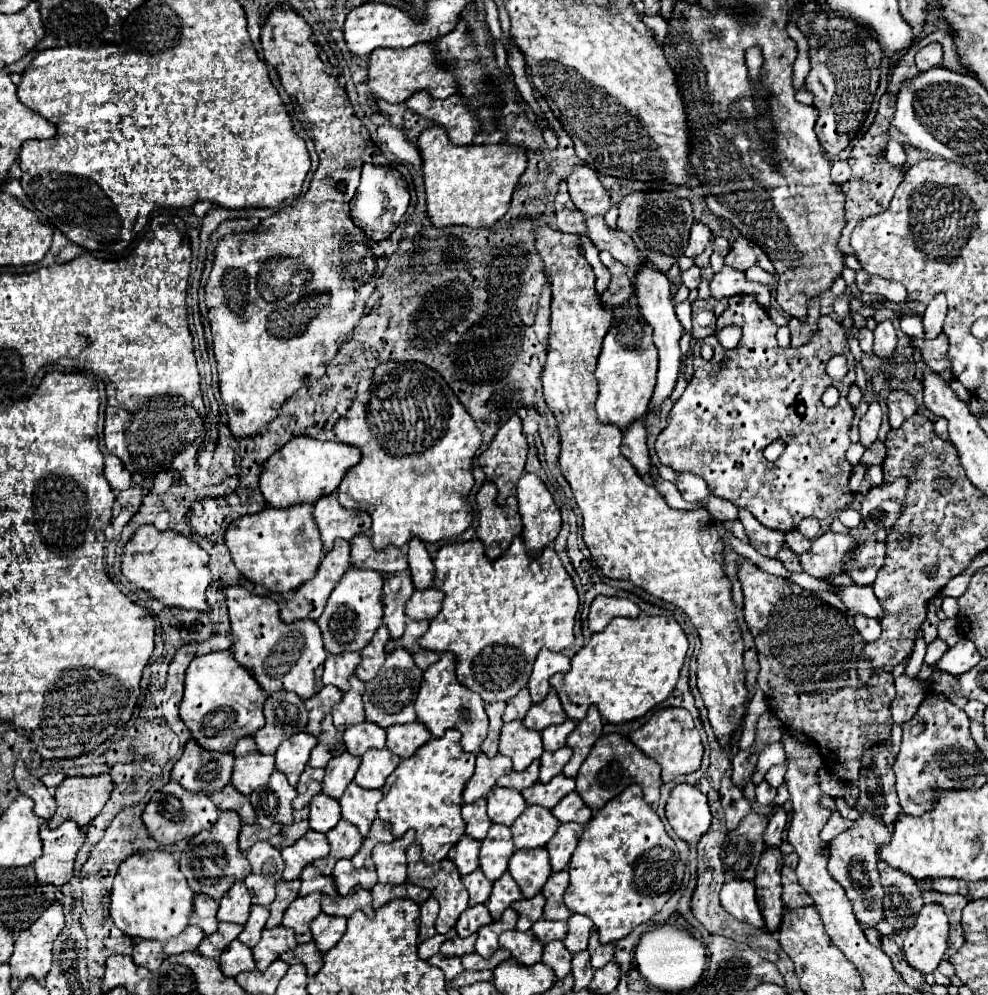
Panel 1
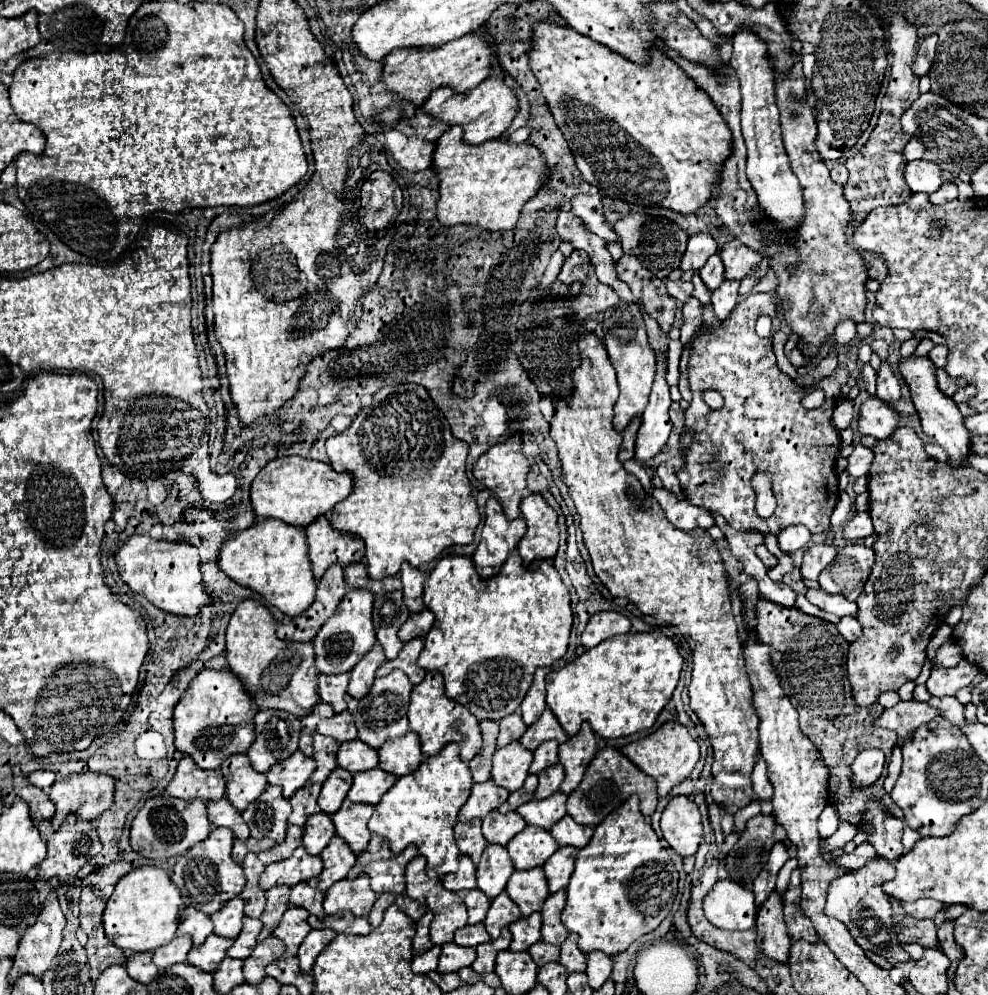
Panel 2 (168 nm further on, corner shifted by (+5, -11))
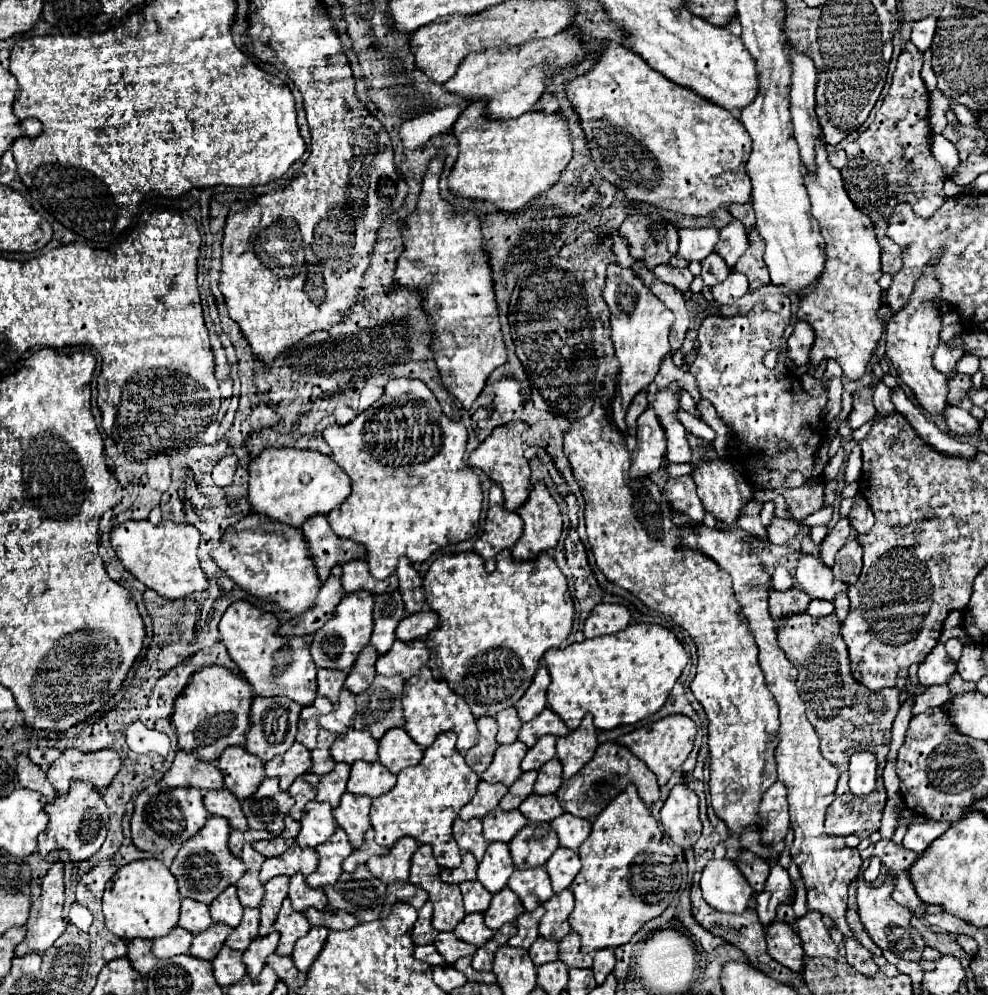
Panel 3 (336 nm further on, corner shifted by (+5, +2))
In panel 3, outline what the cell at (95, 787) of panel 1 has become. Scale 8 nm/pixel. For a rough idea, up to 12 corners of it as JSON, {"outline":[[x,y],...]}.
{"outline":[[67,748],[47,778],[59,794],[71,780],[111,784],[121,758],[113,748]]}

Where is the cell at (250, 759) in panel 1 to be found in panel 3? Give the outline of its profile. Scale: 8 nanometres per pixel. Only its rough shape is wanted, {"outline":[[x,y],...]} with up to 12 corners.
{"outline":[[243,746],[225,748],[217,766],[239,800],[265,778],[263,762]]}

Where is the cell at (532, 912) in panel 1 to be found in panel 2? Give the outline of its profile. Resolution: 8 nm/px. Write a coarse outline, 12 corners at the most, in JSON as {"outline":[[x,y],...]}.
{"outline":[[541,913],[509,925],[511,951],[527,951],[541,939]]}

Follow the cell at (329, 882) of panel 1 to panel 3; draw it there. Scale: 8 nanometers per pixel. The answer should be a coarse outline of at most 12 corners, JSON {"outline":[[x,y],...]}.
{"outline":[[303,874],[291,876],[289,900],[297,912],[323,910],[321,888],[309,888]]}

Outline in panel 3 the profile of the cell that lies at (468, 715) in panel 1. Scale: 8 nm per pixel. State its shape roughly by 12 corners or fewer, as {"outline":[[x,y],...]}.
{"outline":[[427,666],[405,682],[405,732],[427,748],[453,730],[477,744],[465,700]]}

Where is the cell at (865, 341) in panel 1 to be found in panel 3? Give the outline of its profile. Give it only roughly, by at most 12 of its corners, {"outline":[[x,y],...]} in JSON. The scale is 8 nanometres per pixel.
{"outline":[[879,382],[875,386],[877,416],[891,414],[889,388]]}

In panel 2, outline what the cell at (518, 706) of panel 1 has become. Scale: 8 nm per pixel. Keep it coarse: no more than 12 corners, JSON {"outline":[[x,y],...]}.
{"outline":[[519,711],[503,717],[499,747],[517,741],[527,729]]}

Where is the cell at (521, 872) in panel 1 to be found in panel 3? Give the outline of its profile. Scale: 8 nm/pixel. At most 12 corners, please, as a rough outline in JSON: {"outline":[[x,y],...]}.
{"outline":[[545,868],[515,870],[507,886],[531,912],[555,892]]}

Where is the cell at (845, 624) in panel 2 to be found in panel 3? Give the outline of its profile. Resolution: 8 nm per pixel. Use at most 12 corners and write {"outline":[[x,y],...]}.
{"outline":[[839,594],[835,604],[837,618],[843,620],[849,612],[847,594]]}

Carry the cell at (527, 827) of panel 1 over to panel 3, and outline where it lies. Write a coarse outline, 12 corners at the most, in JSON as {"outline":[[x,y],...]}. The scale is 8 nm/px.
{"outline":[[527,824],[509,844],[519,870],[543,866],[559,848],[549,824]]}

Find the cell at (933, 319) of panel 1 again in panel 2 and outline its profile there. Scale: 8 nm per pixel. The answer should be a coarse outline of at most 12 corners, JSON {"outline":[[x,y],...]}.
{"outline":[[933,345],[929,357],[937,367],[945,367],[947,347]]}

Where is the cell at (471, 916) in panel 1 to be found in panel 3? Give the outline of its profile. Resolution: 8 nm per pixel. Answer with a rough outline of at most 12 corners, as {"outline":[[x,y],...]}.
{"outline":[[467,914],[455,928],[473,946],[487,944],[491,932],[483,914]]}

